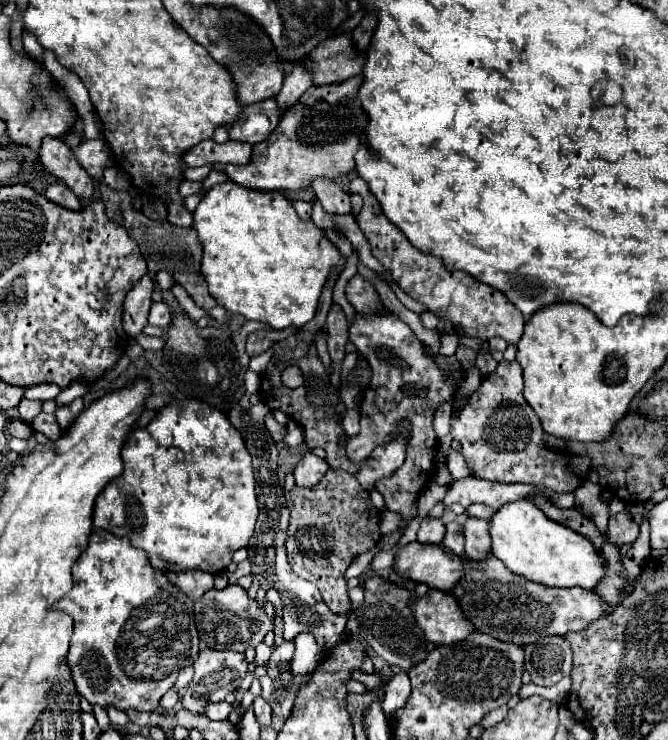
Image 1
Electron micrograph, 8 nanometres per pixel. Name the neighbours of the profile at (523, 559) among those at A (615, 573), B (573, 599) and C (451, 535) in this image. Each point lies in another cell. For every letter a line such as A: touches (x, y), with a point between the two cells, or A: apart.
A: touches (604, 569)
B: touches (535, 581)
C: apart

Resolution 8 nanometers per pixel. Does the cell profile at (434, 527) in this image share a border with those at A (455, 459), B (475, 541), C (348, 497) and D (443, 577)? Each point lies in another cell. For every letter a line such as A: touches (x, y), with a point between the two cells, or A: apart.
A: apart
B: apart
C: apart
D: touches (427, 543)

